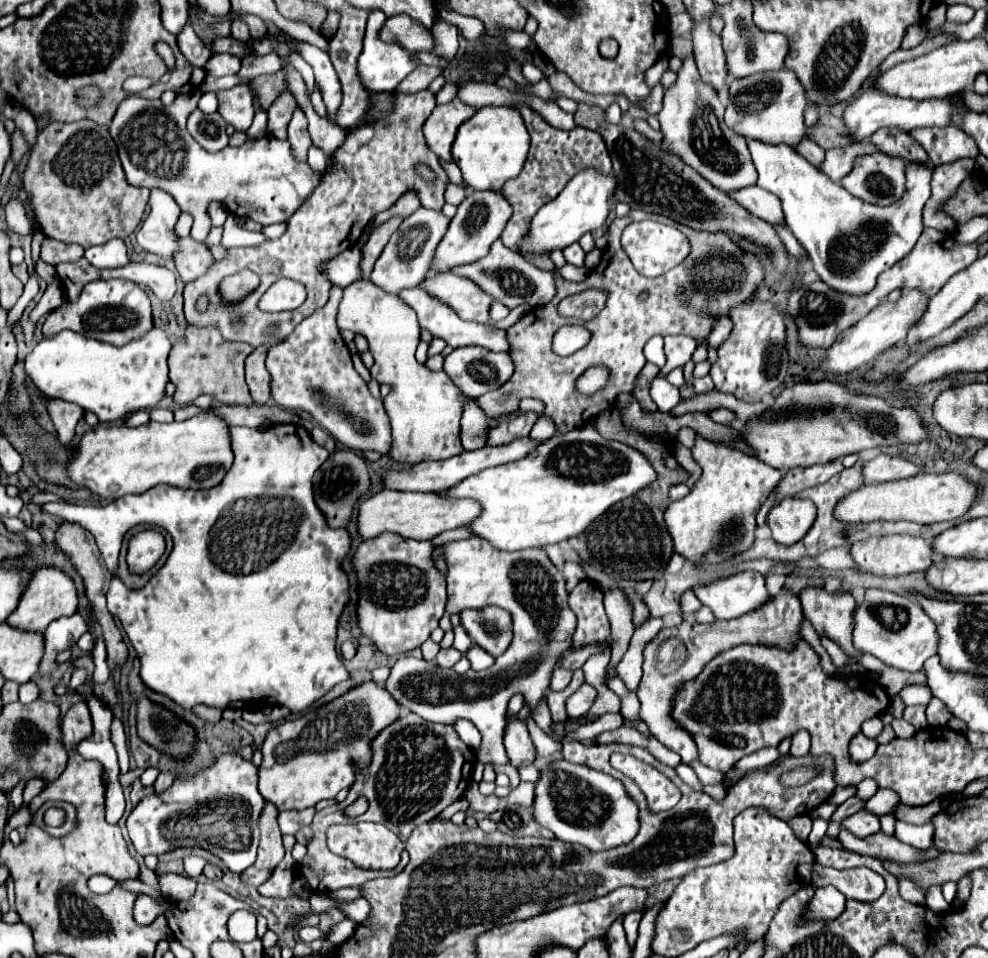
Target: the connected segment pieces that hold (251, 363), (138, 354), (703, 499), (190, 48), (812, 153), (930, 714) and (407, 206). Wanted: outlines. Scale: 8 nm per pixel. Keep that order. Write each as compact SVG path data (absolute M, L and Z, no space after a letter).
M257 348L247 356L245 362L245 376L247 386L257 404L267 404L271 400L271 386L269 386L269 372L265 368L265 348Z
M153 328L141 340L131 342L129 346L115 348L111 344L97 342L93 338L85 338L77 332L63 330L53 338L43 338L33 352L25 360L25 374L33 380L33 384L51 398L59 398L65 402L79 404L83 410L95 412L101 422L115 422L127 418L137 410L149 410L165 398L165 386L169 382L169 364L167 356L173 344L161 328Z
M703 436L695 438L691 454L703 474L685 498L667 506L665 524L677 554L693 564L719 564L753 546L755 514L779 484L781 474L745 452L709 442Z
M185 24L185 30L181 30L181 34L177 34L177 44L181 54L187 58L189 64L203 68L207 64L207 60L211 58L211 50L207 48L207 44L195 34L195 30L191 28L191 24Z
M805 138L797 148L795 148L805 160L809 160L813 166L821 166L821 162L825 160L825 150L821 146L817 146L813 140Z
M935 697L931 699L925 713L930 727L945 727L947 721L952 717L946 706Z
M409 190L409 192L403 192L401 194L401 198L387 210L387 212L381 212L381 214L377 214L377 218L373 220L373 226L377 226L377 224L381 224L381 222L385 222L385 220L389 220L391 216L409 216L409 214L413 214L417 208L421 208L421 202L419 202L419 196L417 196L417 192L415 190Z

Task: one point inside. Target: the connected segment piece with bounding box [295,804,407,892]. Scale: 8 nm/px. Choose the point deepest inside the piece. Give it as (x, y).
(324, 871)

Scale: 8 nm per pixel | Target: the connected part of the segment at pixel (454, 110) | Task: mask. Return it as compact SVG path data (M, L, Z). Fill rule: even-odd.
M453 100L449 104L443 106L435 106L433 114L427 118L423 132L425 132L425 140L429 144L429 148L445 160L451 160L451 144L455 140L457 128L469 120L473 114L477 112L477 108L463 104L461 100Z

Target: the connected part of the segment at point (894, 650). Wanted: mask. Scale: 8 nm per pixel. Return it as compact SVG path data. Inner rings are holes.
M871 588L865 592L865 600L859 602L855 610L855 630L853 630L853 644L857 650L877 656L887 666L919 672L927 658L937 654L937 626L933 620L917 606L917 602L897 596L887 590Z

